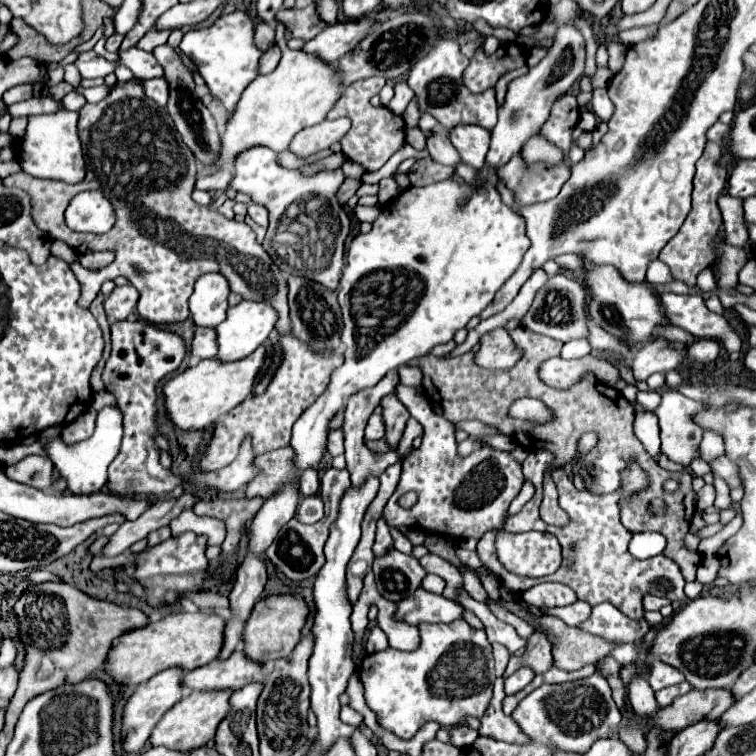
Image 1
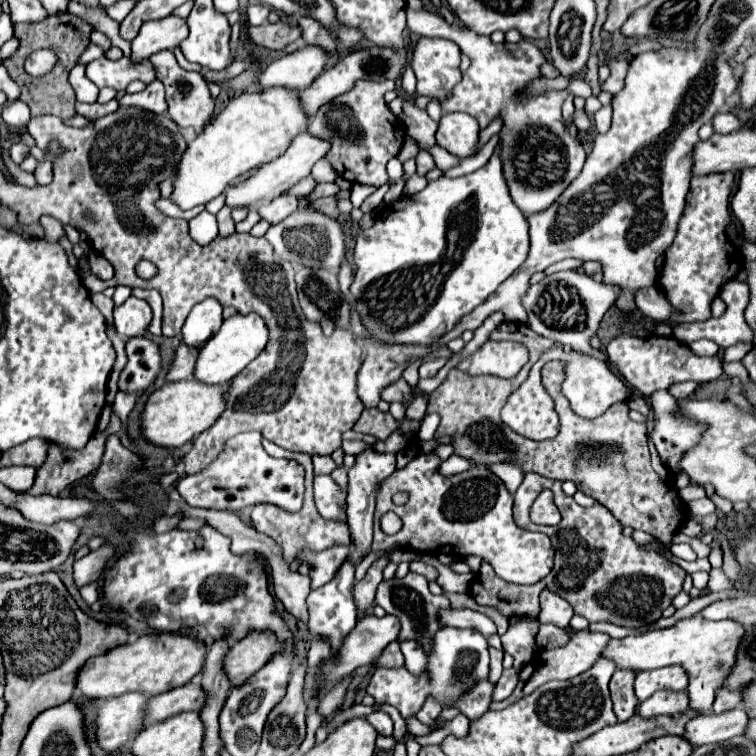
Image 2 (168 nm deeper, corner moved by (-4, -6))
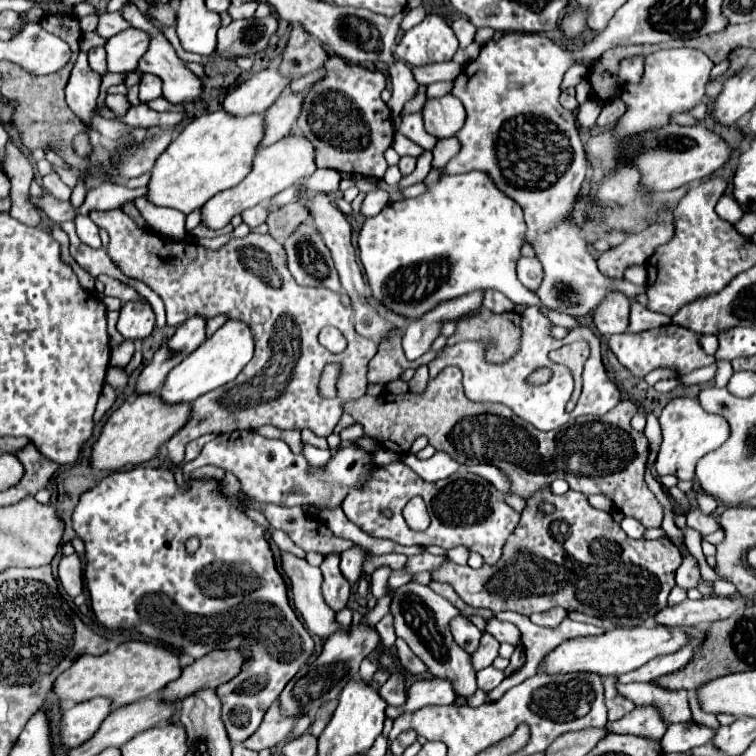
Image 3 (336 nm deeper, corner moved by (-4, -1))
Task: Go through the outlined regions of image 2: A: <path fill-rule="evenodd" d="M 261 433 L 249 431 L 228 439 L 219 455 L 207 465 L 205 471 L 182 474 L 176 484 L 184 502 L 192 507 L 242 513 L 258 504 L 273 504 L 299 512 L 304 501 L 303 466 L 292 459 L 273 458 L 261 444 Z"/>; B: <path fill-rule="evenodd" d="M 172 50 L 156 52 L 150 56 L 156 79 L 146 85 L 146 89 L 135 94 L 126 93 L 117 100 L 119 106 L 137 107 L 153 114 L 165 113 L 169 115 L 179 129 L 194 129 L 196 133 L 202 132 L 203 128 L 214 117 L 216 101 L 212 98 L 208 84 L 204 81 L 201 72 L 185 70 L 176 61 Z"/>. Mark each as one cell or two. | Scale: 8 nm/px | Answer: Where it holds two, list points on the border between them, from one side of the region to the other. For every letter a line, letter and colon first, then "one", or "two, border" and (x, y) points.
A: one
B: two, border (156, 79), (164, 87), (166, 113)

